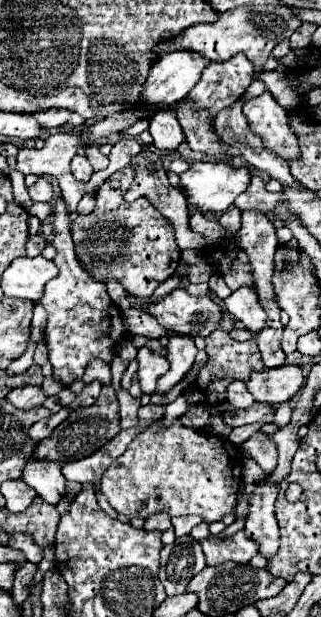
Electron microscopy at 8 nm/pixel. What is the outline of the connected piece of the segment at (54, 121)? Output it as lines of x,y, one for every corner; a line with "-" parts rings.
51,107
51,109
45,109
45,111
29,113
29,117
33,117
35,121
39,121
39,125
49,131
49,129
57,129
57,127
65,125
67,119
69,119
69,111
67,111
67,109

